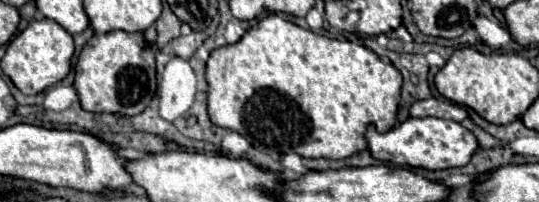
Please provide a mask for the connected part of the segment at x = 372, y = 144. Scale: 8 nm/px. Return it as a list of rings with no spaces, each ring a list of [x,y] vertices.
[[[422,117],[422,119],[406,119],[392,127],[386,133],[378,133],[372,125],[366,131],[368,151],[378,161],[388,161],[398,167],[422,167],[422,169],[450,169],[462,167],[470,161],[472,153],[478,149],[476,137],[464,129],[456,121],[436,119],[436,117]]]

